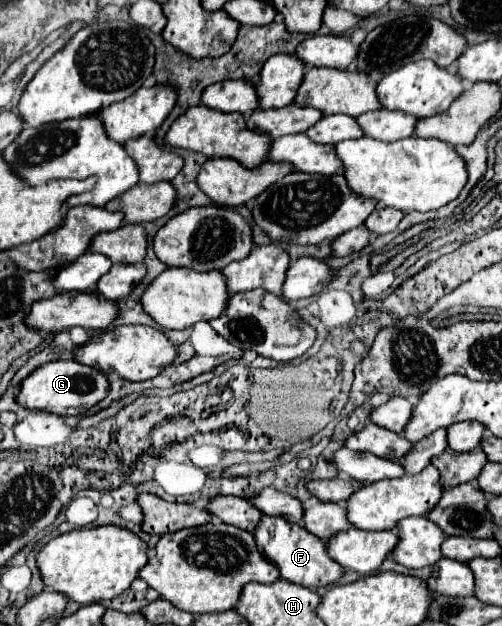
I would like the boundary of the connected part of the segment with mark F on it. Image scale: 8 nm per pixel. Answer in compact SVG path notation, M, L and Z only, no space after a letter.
M263 516L261 524L253 534L259 548L263 548L265 558L279 568L281 578L293 584L299 584L305 588L321 588L321 586L337 584L339 578L345 574L345 568L327 554L327 542L305 532L305 528L299 524L287 522L285 518L279 518L279 516Z

